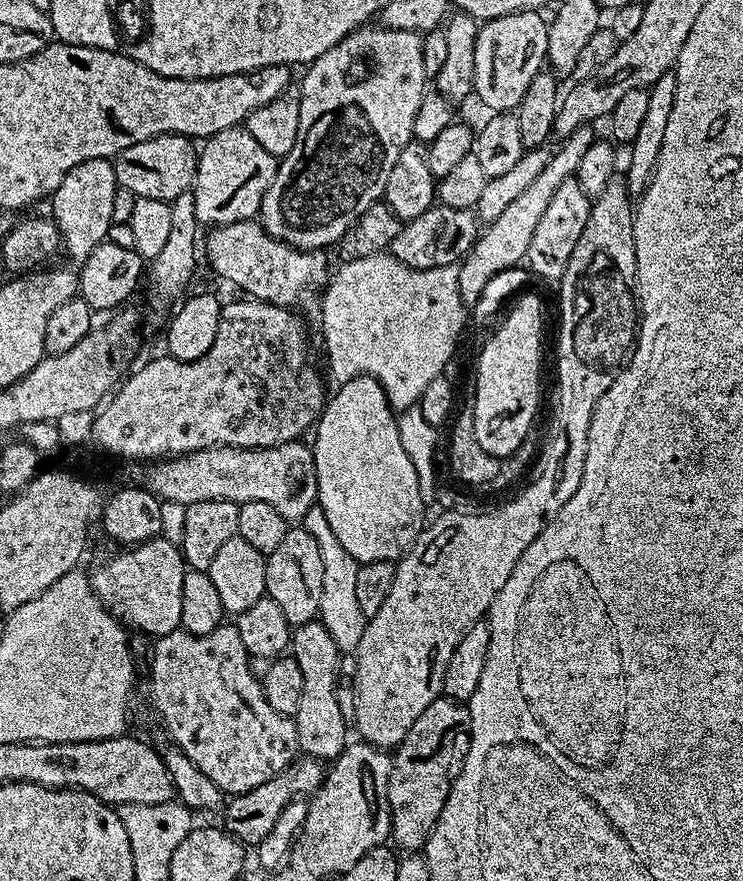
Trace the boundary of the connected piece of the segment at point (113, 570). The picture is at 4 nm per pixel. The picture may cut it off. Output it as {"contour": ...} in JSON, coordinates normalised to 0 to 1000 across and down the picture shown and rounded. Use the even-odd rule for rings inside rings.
{"contour":[[[209,611],[162,625],[121,649],[131,677],[174,714],[183,713],[178,715],[195,723],[214,724],[238,716],[245,701],[245,656],[250,648],[241,621]]]}

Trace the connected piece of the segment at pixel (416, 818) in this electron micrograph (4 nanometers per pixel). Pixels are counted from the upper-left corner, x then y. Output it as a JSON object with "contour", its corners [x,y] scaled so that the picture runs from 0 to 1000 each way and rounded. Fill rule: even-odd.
{"contour":[[[594,788],[584,797],[579,797],[579,801],[573,801],[573,806],[568,806],[568,810],[563,810],[563,815],[557,815],[557,824],[546,829],[546,838],[541,838],[541,842],[533,846],[522,880],[522,914],[528,930],[525,953],[534,964],[545,963],[545,968],[560,969],[576,957],[608,896],[611,873],[630,857],[634,830],[635,813],[630,808],[629,798],[606,795]]]}

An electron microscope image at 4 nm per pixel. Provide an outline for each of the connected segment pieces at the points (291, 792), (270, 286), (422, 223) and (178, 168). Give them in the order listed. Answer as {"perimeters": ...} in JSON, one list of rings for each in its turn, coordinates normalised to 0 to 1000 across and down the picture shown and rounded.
{"perimeters":[[[[400,857],[393,866],[386,867],[374,879],[369,879],[369,883],[353,888],[353,892],[342,892],[335,899],[314,902],[306,909],[299,922],[301,943],[308,944],[330,960],[350,958],[353,951],[358,951],[358,947],[369,942],[369,933],[374,933],[374,924],[380,924],[380,919],[390,915],[393,908],[424,900],[435,890],[437,880],[439,872],[432,864],[424,863],[421,858]]],[[[343,249],[299,254],[284,260],[280,268],[280,300],[307,322],[324,327],[330,337],[341,341],[358,341],[362,345],[378,347],[397,346],[397,341],[408,334],[413,327],[429,328],[443,317],[444,303],[437,287],[431,284],[410,284],[393,281],[389,277],[381,277],[370,272]]],[[[594,230],[573,238],[573,243],[563,243],[563,247],[545,250],[536,261],[536,270],[530,270],[525,289],[536,297],[563,306],[580,304],[607,304],[618,301],[624,291],[635,281],[649,254],[634,236],[607,236]]],[[[223,150],[197,161],[170,166],[153,179],[156,207],[160,212],[175,216],[186,225],[213,225],[234,228],[240,220],[254,217],[264,203],[266,168],[254,156]]]]}

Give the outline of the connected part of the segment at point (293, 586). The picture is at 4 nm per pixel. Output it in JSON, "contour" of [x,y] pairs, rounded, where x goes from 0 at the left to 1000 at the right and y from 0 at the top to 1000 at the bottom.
{"contour":[[[408,597],[389,598],[380,616],[367,627],[359,628],[355,641],[359,680],[374,683],[389,711],[410,708],[429,700],[433,683],[433,624],[428,624],[428,615],[423,615]]]}

